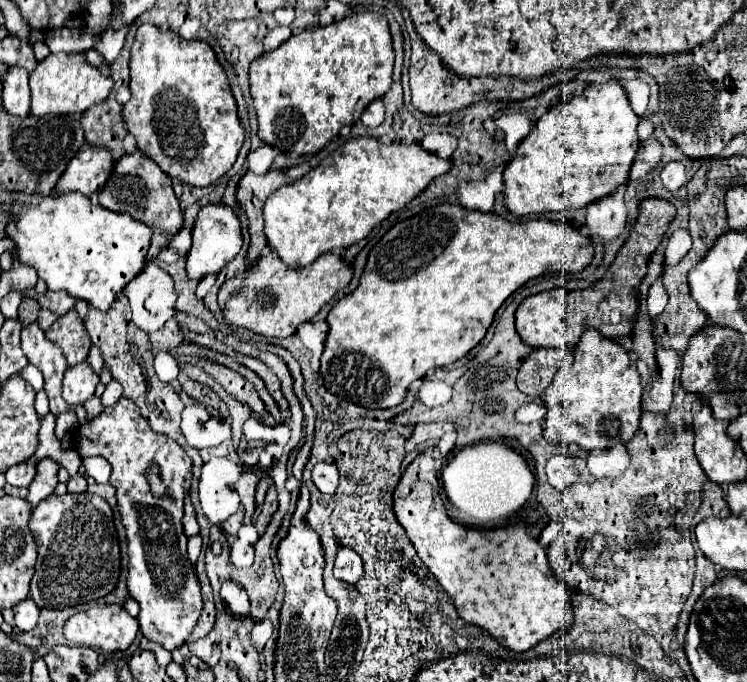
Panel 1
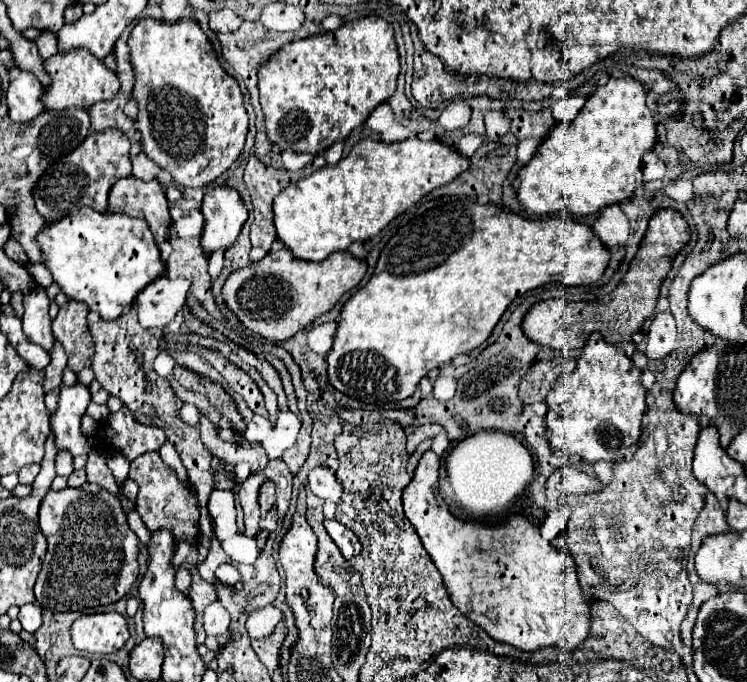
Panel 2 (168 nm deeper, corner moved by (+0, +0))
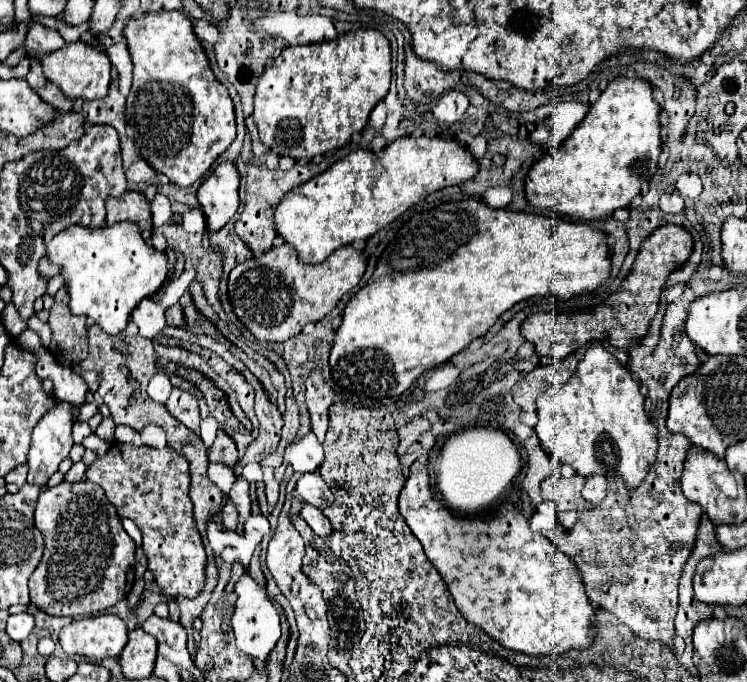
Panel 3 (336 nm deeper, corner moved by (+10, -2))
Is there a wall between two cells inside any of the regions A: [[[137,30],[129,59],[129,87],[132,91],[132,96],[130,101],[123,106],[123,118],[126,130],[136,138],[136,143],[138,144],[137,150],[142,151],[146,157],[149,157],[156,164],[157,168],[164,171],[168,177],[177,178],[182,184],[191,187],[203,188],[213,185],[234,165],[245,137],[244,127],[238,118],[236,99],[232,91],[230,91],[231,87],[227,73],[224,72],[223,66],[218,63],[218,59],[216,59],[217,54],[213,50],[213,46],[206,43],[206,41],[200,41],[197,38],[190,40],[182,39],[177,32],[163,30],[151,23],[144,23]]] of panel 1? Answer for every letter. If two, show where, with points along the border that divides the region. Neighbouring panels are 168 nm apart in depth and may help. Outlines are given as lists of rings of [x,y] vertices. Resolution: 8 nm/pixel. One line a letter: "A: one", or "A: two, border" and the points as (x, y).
A: one

